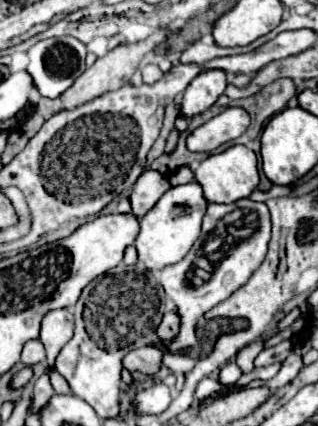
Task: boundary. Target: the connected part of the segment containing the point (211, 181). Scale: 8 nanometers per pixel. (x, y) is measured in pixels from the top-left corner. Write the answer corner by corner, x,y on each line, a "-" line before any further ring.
232,145
226,151
218,155
210,155
206,161
200,163
200,167
194,171
198,183
204,189
204,195
210,203
234,203
238,199
250,197
250,193
258,187
260,175
258,175
258,159
252,149
246,145

